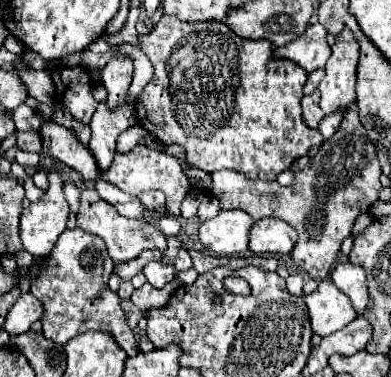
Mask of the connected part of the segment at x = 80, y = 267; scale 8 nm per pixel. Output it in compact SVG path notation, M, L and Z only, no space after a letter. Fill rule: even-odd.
M80 227L66 229L52 249L52 255L48 255L44 267L46 269L40 271L38 281L30 283L30 293L44 305L42 333L46 339L66 343L86 331L108 331L128 353L128 357L138 353L134 333L128 327L126 313L120 305L120 297L108 289L114 263L106 251L104 239L82 231Z

